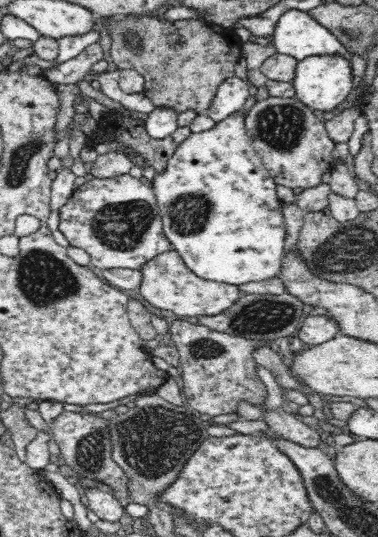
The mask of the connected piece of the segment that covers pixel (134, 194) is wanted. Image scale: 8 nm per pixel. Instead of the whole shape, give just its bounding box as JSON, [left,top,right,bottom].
[59,173,171,270]

